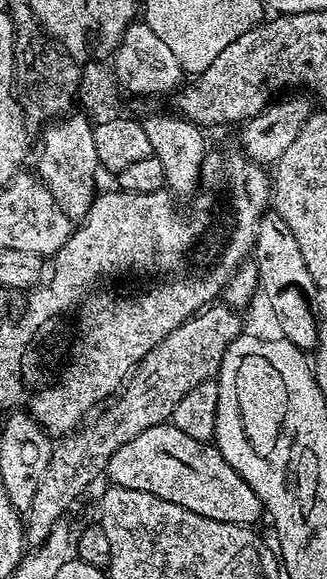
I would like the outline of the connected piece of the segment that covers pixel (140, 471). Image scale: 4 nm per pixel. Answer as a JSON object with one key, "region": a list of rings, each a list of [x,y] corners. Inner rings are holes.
{"region":[[[169,421],[139,433],[139,437],[115,449],[107,468],[107,479],[112,486],[163,497],[163,501],[183,505],[183,509],[211,517],[211,521],[253,525],[263,515],[255,489],[231,469],[216,446],[187,437],[187,433]]]}

